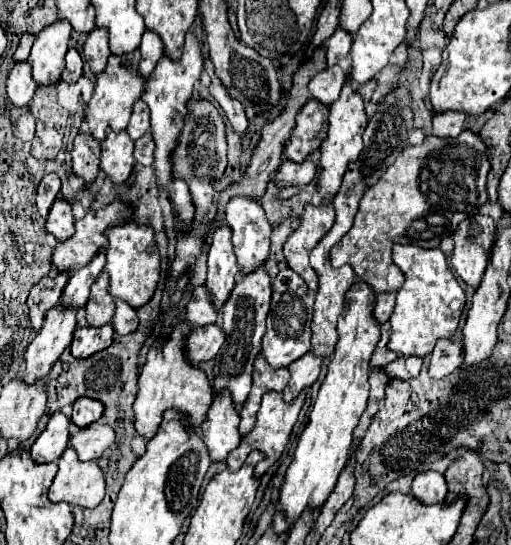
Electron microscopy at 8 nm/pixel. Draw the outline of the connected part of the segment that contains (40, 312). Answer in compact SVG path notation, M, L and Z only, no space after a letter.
M59 272L57 276L45 276L41 282L37 282L31 288L27 306L29 306L29 320L35 330L43 326L45 312L61 300L61 290L65 288L67 278L69 278L67 272Z

